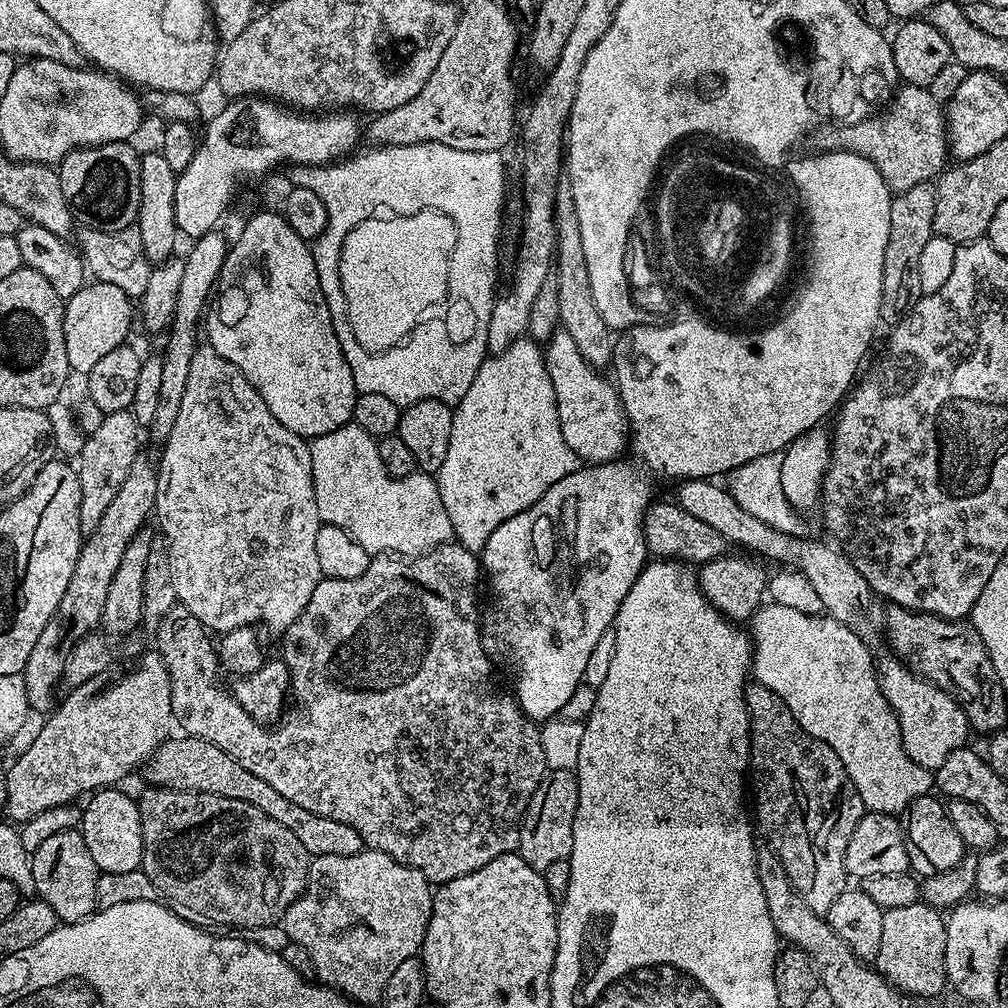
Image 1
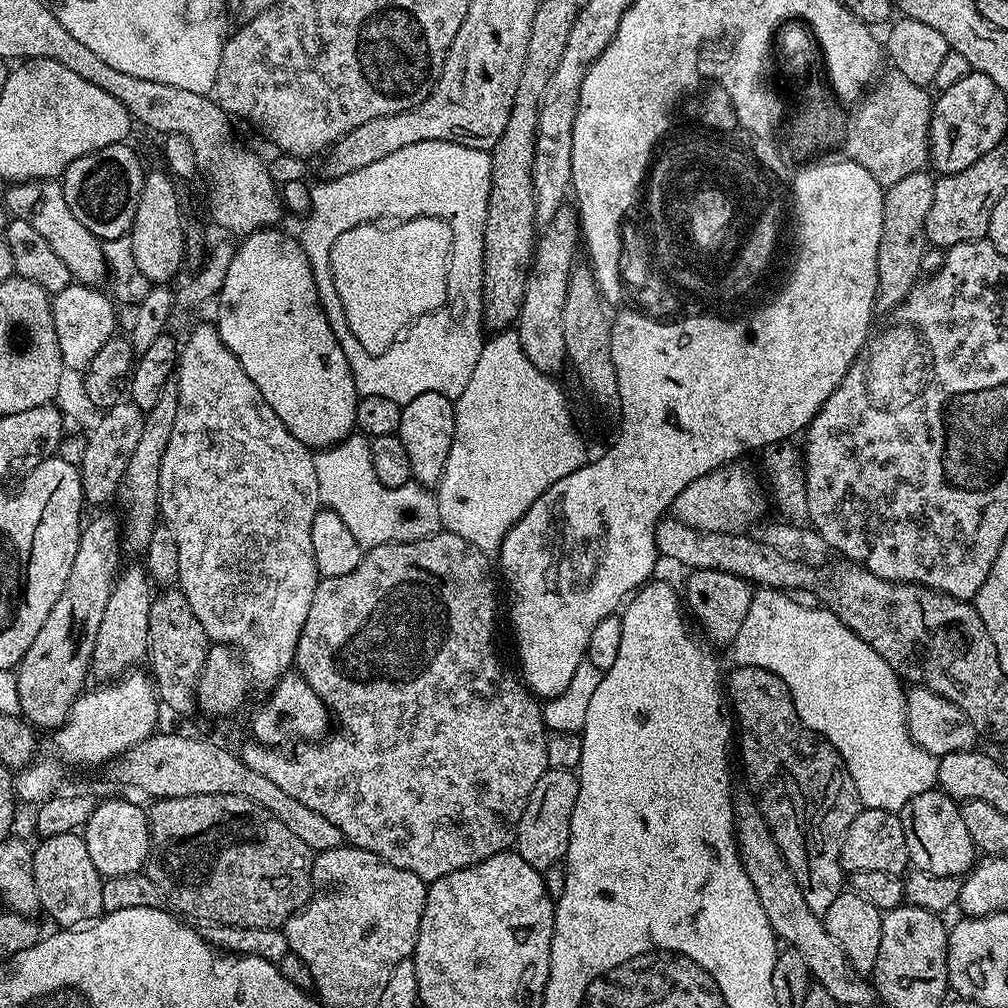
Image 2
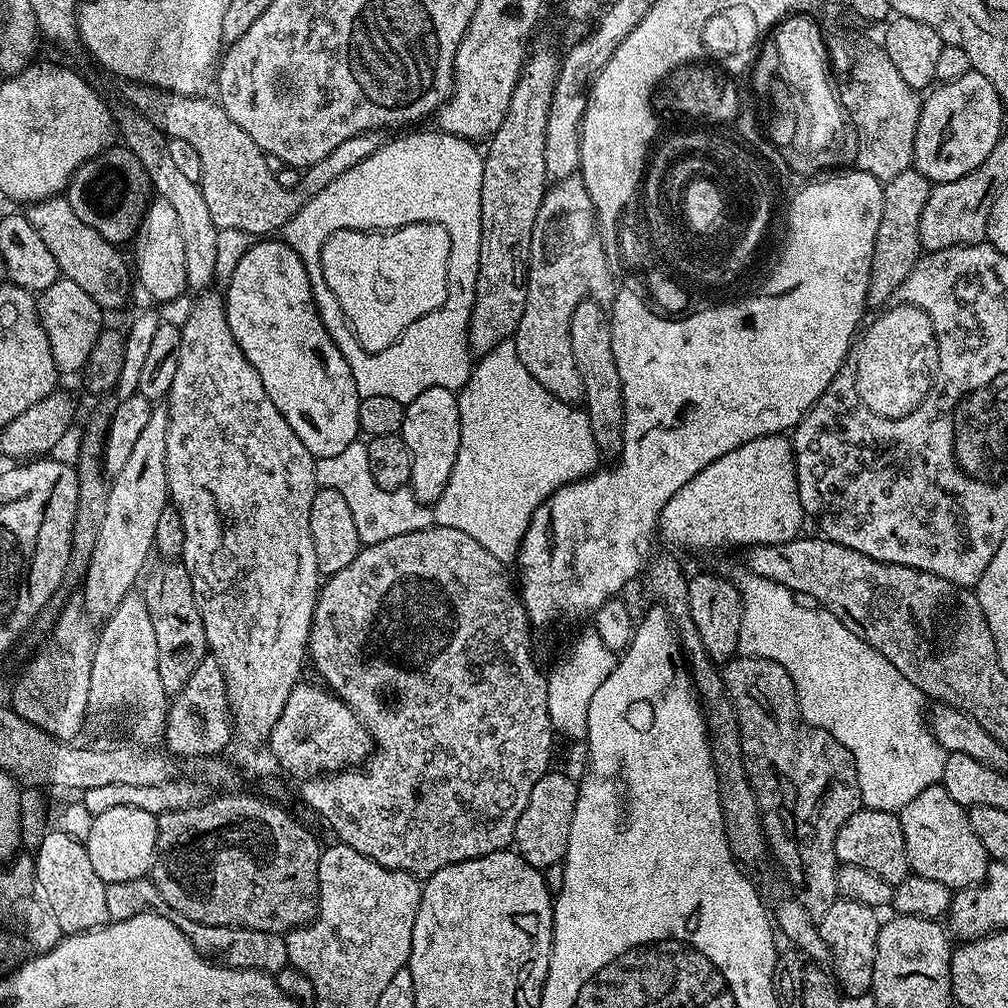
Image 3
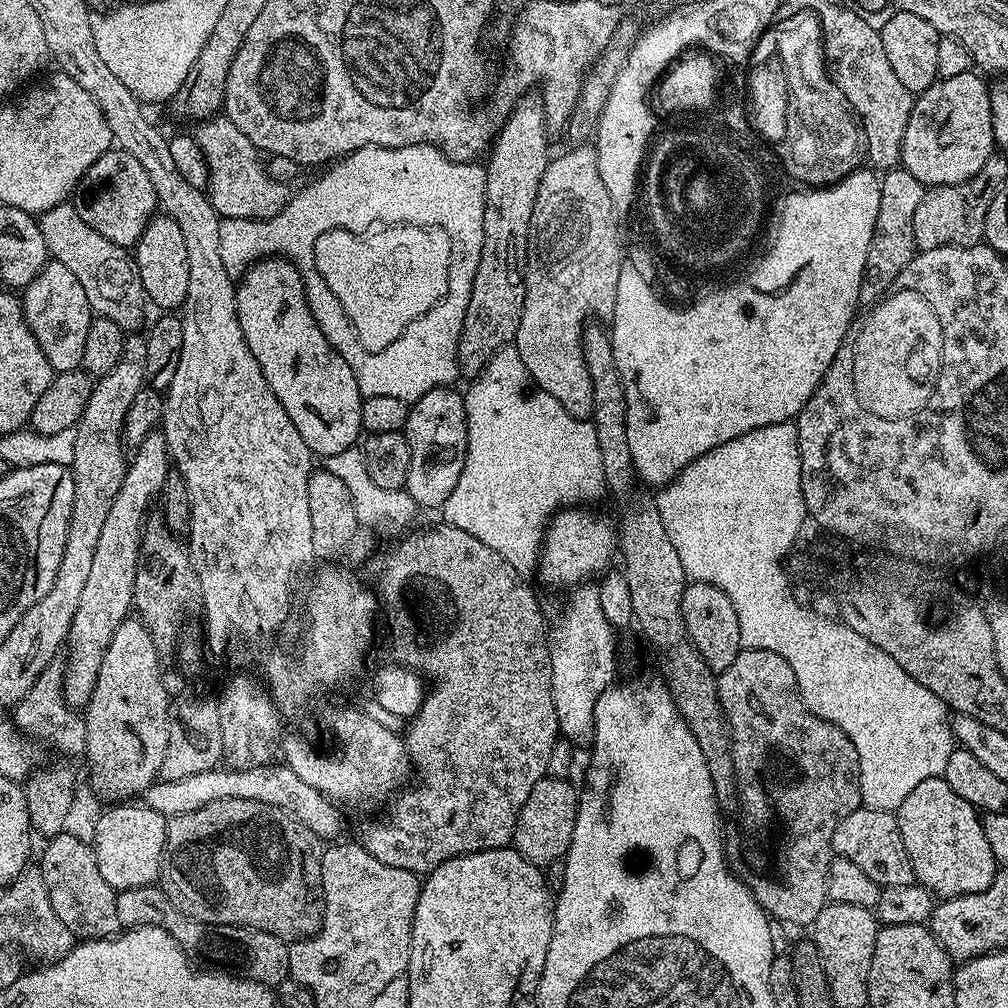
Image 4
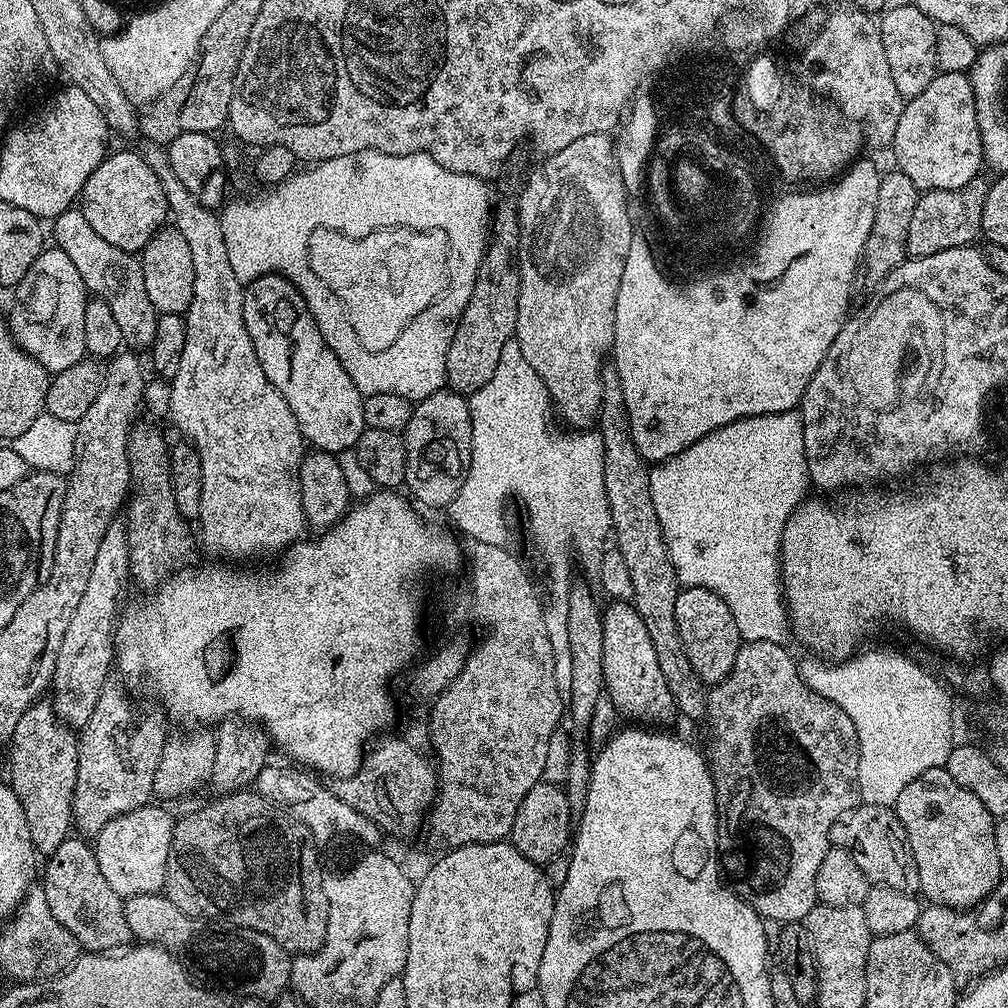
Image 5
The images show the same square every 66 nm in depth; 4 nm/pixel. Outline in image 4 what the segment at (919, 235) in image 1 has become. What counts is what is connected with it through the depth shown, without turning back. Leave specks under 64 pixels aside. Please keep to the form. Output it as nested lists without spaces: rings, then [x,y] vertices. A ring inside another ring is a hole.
[[[897,166],[883,173],[880,181],[878,218],[874,222],[874,234],[870,238],[870,250],[866,254],[866,270],[860,287],[860,304],[874,306],[891,288],[894,278],[906,270],[906,266],[918,249],[914,242],[914,214],[926,186],[914,178],[903,166]]]

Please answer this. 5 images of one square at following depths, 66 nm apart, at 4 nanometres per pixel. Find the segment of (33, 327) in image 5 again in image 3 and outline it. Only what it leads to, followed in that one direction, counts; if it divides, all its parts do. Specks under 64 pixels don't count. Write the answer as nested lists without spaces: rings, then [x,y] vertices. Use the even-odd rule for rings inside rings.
[[[59,279],[45,292],[39,293],[36,309],[40,315],[42,330],[46,330],[46,338],[50,338],[50,354],[54,354],[54,362],[61,373],[83,373],[86,358],[90,358],[90,350],[94,342],[98,342],[98,334],[102,331],[100,316],[102,310],[75,282]]]

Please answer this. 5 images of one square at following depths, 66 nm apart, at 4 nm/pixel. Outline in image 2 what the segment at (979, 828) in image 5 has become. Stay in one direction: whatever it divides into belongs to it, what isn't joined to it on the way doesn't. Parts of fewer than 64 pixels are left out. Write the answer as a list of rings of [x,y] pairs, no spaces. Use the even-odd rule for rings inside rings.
[[[933,790],[910,798],[898,813],[906,834],[906,850],[913,869],[932,876],[963,877],[978,859],[978,853],[966,825],[962,822],[960,804],[946,793]]]

